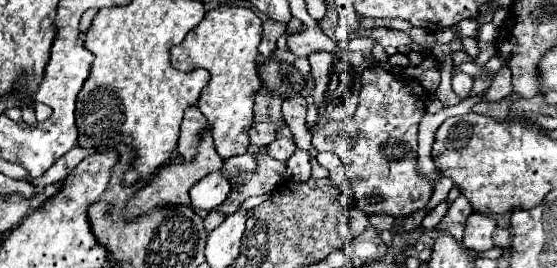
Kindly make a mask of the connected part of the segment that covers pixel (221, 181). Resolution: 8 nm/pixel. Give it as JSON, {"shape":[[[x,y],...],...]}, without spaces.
{"shape":[[[214,171],[214,173],[206,175],[204,179],[200,179],[190,189],[190,199],[192,199],[194,207],[212,211],[228,197],[228,193],[230,193],[230,183],[224,179],[224,175],[220,171]]]}

